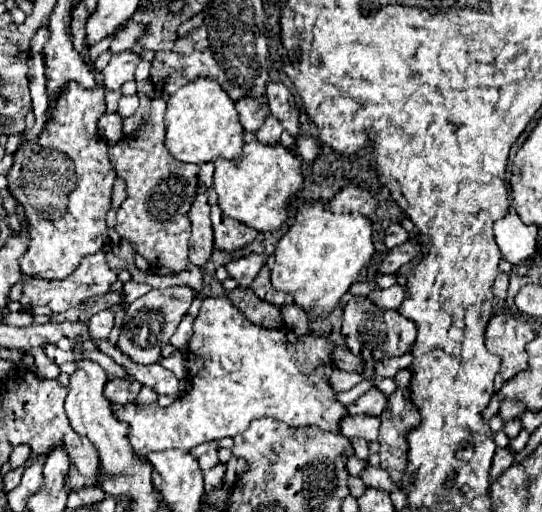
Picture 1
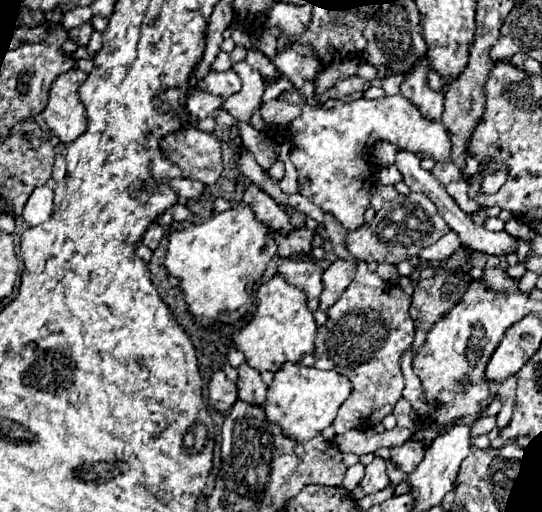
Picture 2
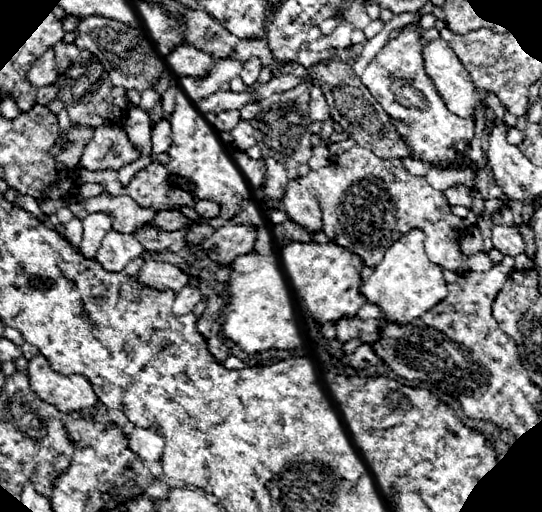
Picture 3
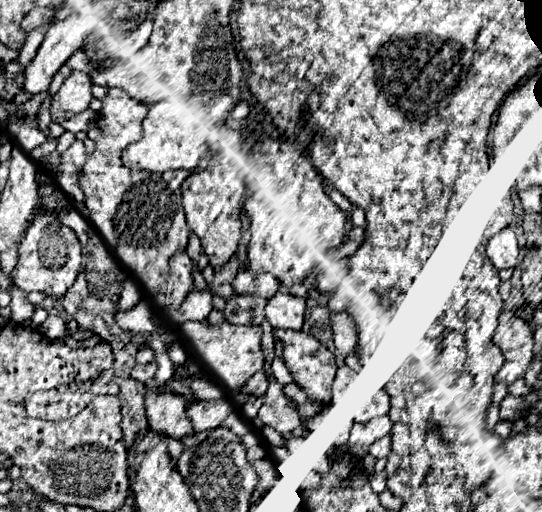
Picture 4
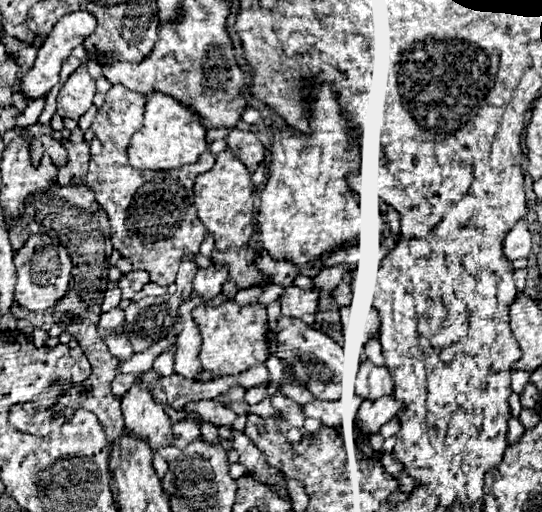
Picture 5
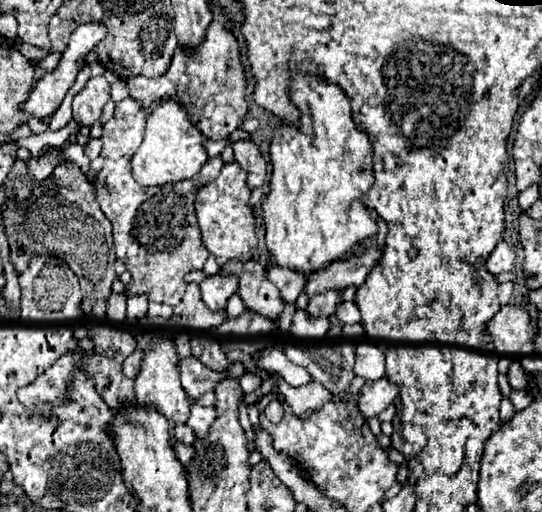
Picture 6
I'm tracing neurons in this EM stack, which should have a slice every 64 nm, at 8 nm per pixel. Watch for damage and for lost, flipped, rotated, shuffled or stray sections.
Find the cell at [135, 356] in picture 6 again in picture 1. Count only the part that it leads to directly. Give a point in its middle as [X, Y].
[120, 390]

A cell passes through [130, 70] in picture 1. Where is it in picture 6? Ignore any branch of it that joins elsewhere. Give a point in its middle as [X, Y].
[88, 106]

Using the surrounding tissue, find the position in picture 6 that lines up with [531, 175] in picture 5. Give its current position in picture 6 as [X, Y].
[516, 191]

